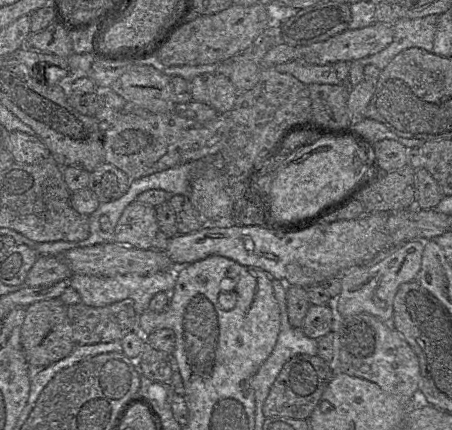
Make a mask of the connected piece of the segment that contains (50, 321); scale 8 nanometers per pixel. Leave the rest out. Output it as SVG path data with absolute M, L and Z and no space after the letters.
M60 298L38 301L28 306L21 329L25 357L33 370L42 369L68 356L76 347L67 305Z

